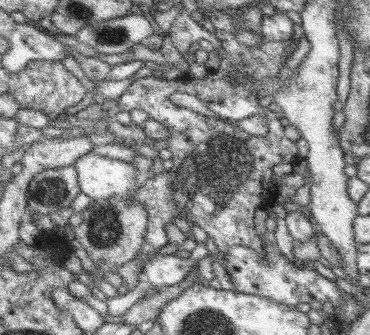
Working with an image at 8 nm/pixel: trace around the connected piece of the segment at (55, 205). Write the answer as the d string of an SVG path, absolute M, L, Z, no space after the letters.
M73 166L45 169L34 175L28 185L27 211L30 221L39 215L56 214L67 209L80 192L77 174Z

